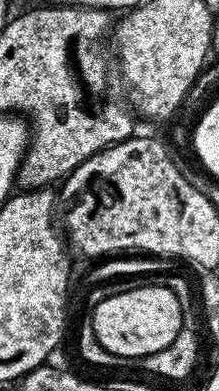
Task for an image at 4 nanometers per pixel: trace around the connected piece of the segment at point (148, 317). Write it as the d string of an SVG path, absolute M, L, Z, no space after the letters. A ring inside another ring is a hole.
M142 284L134 291L111 296L110 299L92 307L93 336L97 337L99 344L118 360L145 358L149 353L167 348L167 344L175 340L177 333L183 329L181 311L183 305L179 296L168 284L162 286Z

